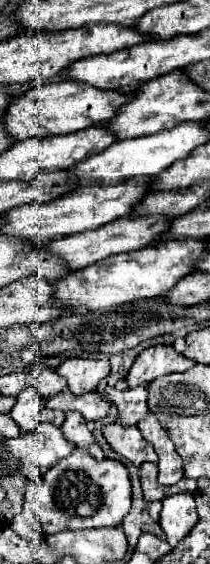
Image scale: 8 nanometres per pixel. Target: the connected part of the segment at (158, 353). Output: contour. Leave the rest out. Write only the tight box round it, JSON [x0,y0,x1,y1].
[126,345,194,387]

